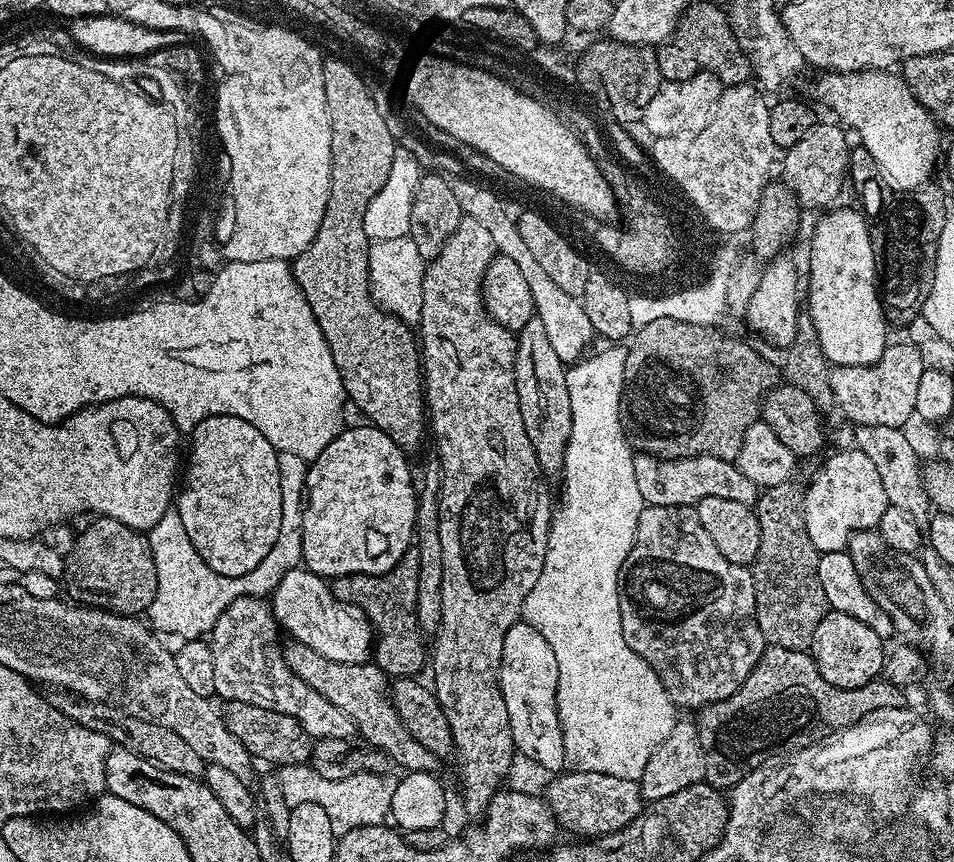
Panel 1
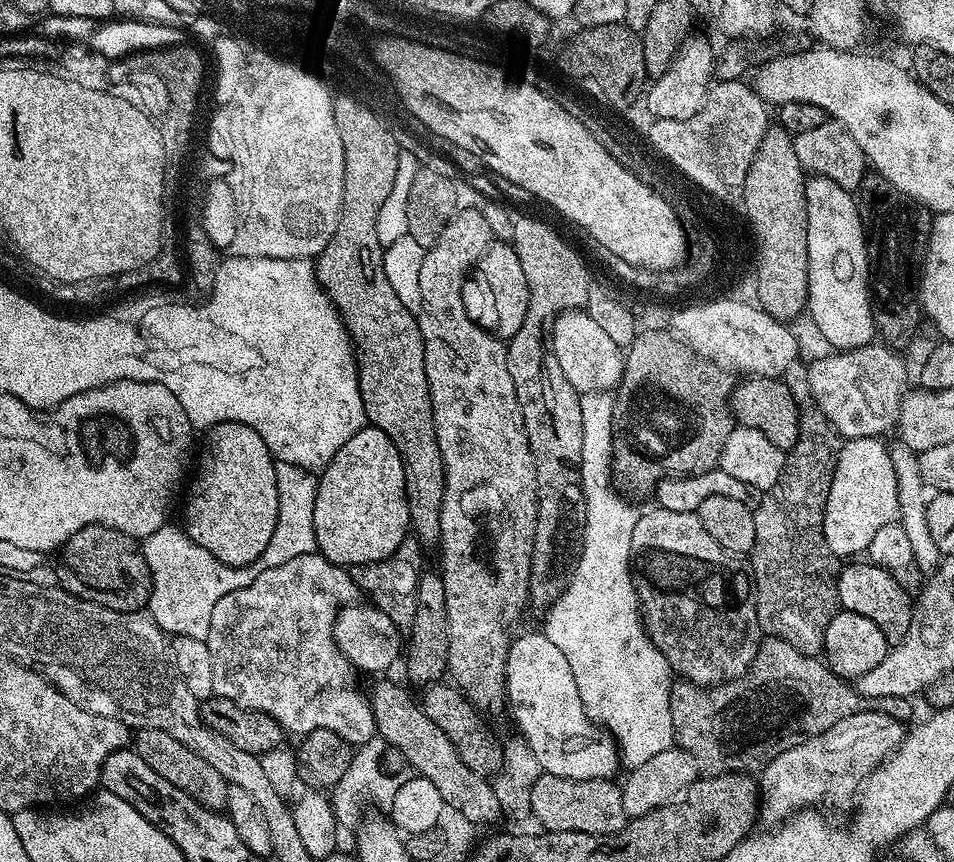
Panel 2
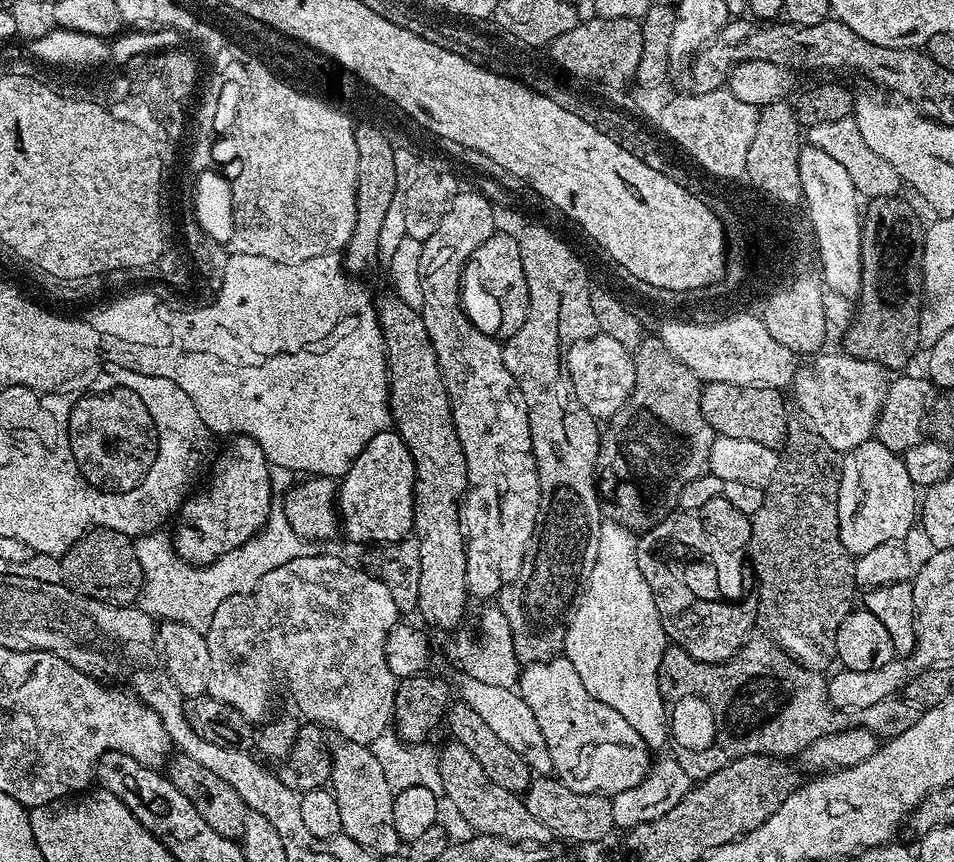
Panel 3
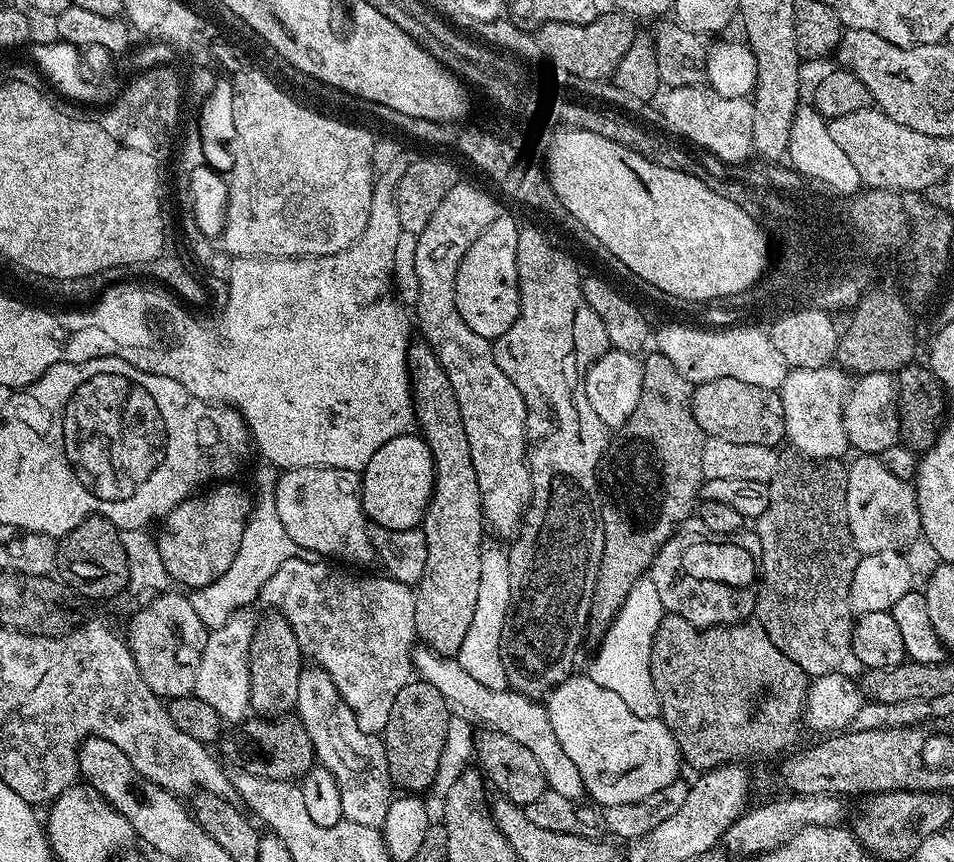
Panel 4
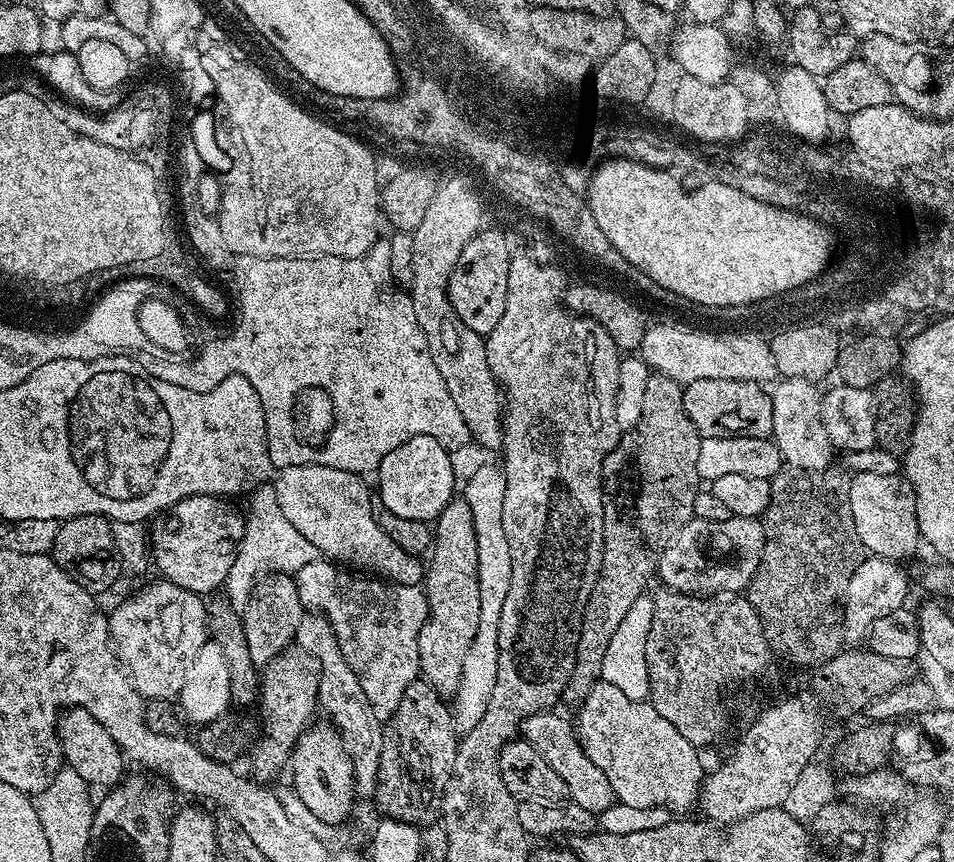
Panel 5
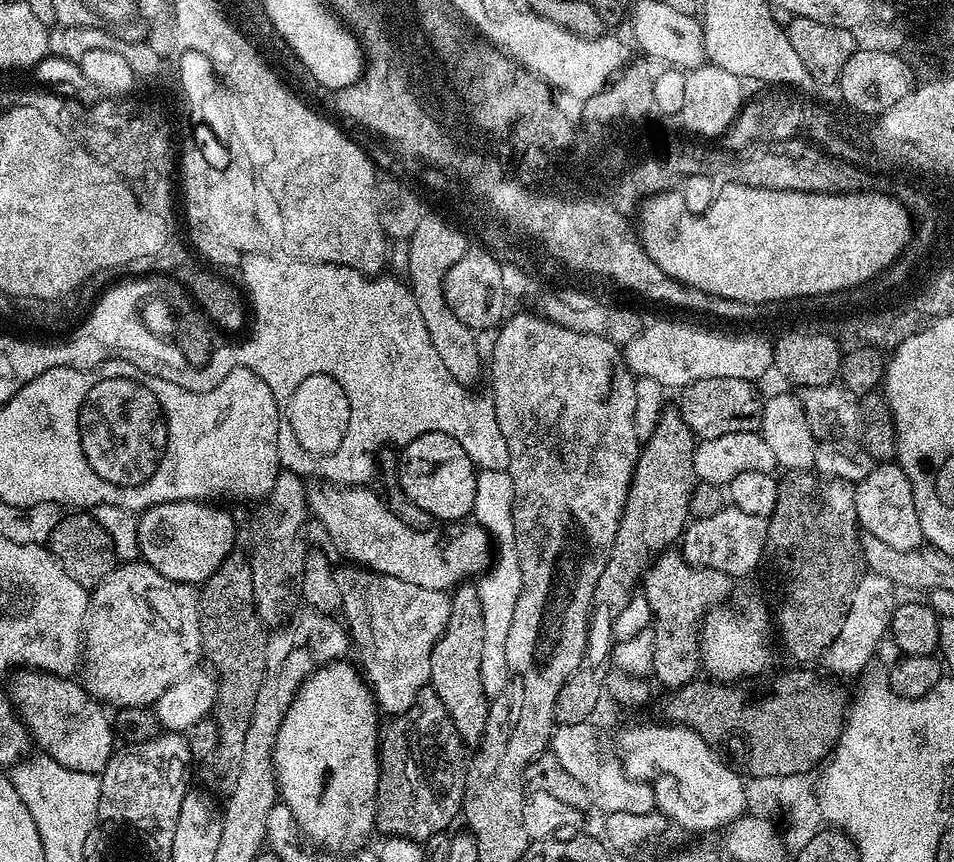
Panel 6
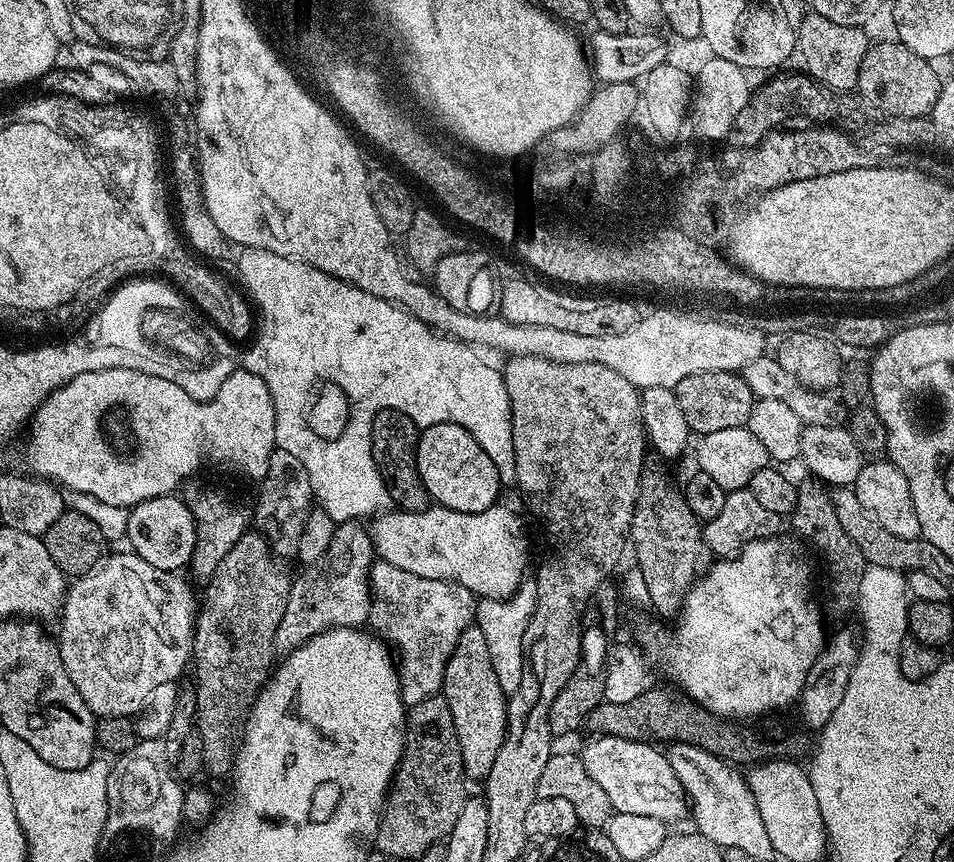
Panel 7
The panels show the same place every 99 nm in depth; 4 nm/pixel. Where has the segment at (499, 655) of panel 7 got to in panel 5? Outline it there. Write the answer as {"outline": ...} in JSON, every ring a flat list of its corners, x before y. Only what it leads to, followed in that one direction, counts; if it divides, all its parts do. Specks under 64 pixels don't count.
{"outline":[[480,464,468,476,468,481,463,481,462,498,467,501,470,506,470,512,474,514,474,536,478,538,478,595,482,602,482,611,478,614,478,634,474,634,474,642,470,642,470,650,466,650,466,658,462,662,462,678,460,679,460,689,456,693,456,704,454,703,454,723,457,733,463,734,474,730,474,726,478,726,478,722,482,718,482,714,486,714,486,706,490,706,490,696,494,694,494,682,498,682,498,622,502,619,502,606,506,603,506,594,510,591,510,545,506,542,506,530,502,527,502,502,506,498,506,478,504,477,503,467,492,464]]}

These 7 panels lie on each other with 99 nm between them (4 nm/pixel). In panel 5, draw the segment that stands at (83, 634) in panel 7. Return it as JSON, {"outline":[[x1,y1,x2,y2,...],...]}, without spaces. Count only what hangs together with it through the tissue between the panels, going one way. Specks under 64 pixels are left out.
{"outline":[[161,579,160,584,148,584,141,592,124,600,108,616,108,631,118,645,119,655,126,665,126,671,132,685,138,689,145,701,175,701,182,690,182,682,186,682,186,674,190,674,190,666,194,666,194,657,202,650,204,641,210,633,206,627,206,604,197,593,186,590,177,584]]}

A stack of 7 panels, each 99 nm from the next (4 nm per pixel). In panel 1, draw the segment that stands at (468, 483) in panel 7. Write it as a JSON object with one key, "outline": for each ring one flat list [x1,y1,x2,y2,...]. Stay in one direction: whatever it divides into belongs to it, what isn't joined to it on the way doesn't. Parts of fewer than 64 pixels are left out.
{"outline":[[360,422,360,425,357,428,352,428,352,426,345,427,344,431,337,434,334,438,334,442,330,442,330,446,326,446,326,450,322,450,322,454,318,454,318,458,314,461,311,461,308,466,308,477,304,483,306,489,306,503,304,504,304,521,302,522,302,552,304,558,302,561,303,567,307,568,308,571,323,576,325,578,335,578,337,576,353,576,354,574,370,574,371,576,381,576,386,574,390,569,392,569,397,562,401,560,402,557,406,554,408,548,413,547,414,537,416,534,416,498,418,495,417,485,414,483,414,476,412,480,412,468,408,465,409,457,399,448,394,442,394,438,390,438,382,430,378,430,372,424,367,422]]}

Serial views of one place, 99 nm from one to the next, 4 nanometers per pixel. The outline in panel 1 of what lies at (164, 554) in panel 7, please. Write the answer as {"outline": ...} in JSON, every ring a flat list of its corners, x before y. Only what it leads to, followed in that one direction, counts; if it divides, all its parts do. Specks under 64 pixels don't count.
{"outline":[[208,416,200,425,200,432,194,438,194,450,190,454,192,465,188,473,183,473,184,489,179,489,174,506,190,534,190,542,198,550,200,557,223,576,250,574,270,554,278,534,282,530,282,486,278,470,276,447,250,422,237,416]]}

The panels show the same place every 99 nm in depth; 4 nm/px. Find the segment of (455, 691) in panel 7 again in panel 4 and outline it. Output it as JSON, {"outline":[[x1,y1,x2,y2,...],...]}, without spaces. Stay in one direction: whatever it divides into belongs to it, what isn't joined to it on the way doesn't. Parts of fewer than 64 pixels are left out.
{"outline":[[420,338,409,343,408,346,408,367,412,382,412,410,414,413,414,424,419,435,424,437,426,446,430,446,430,454,434,462,434,478,432,479,432,496,428,500,428,508,424,512,422,531,426,538,426,570,422,574,420,583,415,585,416,605,414,606,414,626,421,645,427,646,434,652,441,652,444,656,455,657,462,646,462,638,466,638,466,630,470,630,470,621,474,618,474,605,478,599,478,578,482,575,482,550,486,543,486,521,484,518,484,507,478,490,478,474,474,474,474,462,470,458,470,442,466,442,466,426,462,426,462,410,458,410,458,398,454,398,454,386,450,386,450,378,446,378,446,370,438,362,431,346]]}

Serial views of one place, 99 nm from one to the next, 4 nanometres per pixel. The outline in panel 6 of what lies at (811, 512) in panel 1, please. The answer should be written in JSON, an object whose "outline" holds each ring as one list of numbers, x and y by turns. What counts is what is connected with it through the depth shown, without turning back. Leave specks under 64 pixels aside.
{"outline":[[895,462,877,463,866,478,856,485,852,496,852,507,856,510,857,525,864,532,874,534,874,538,886,542,886,546,894,546,894,550,914,550,925,543,922,534,922,522,918,522,918,510,914,506,914,490,910,486,910,478]]}

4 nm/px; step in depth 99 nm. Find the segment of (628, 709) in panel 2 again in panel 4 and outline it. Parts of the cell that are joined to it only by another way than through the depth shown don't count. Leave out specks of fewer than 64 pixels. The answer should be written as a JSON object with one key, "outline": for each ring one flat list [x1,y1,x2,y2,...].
{"outline":[[641,578,626,594,626,602,618,610,611,624,599,637,600,649,592,660,590,675,598,686,606,686,606,690,614,690,634,714,651,720,660,716,658,694,654,690,654,682,650,674,650,654,654,646,654,634,660,631,660,623,665,615,662,598,658,598,658,590,654,590,654,582,650,578]]}

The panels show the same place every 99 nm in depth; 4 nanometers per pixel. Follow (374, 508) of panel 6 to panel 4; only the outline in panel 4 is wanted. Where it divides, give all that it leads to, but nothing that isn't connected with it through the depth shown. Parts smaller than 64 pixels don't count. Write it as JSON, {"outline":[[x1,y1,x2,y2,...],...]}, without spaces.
{"outline":[[290,468,281,471,276,487,278,518,282,518,286,534,290,534,305,553,317,552,320,555,317,557,345,565,368,564,376,560,376,551,368,537,370,524,360,501,360,478,360,472,345,468]]}

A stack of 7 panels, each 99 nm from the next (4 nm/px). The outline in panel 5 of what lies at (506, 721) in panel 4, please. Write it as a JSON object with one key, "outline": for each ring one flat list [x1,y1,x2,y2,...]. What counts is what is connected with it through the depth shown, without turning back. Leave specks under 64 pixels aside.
{"outline":[[549,710,526,717,522,725,523,739,528,740,530,746,534,746,534,750,542,754,542,758,546,758,550,766,554,766,562,782,566,782,567,799,573,804,582,806,582,810,590,810,598,814,614,803,612,787,606,774,602,774,602,770,598,770,598,766,594,766,591,758,584,753,584,747,580,745,580,737,573,721,571,724,566,717,559,716,558,713,559,711]]}

